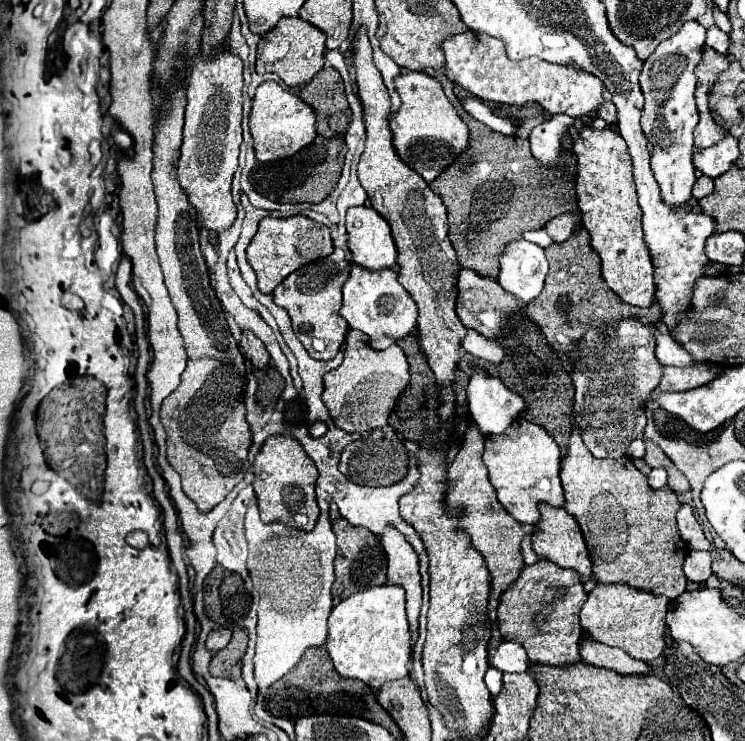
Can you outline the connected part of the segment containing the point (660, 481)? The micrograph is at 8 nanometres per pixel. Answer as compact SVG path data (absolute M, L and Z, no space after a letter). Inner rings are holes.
M655 468L649 474L649 486L651 488L663 488L667 484L667 472L663 468Z

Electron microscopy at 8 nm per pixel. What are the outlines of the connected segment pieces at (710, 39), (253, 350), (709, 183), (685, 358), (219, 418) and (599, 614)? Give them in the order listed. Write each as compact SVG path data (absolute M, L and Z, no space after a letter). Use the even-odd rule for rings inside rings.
M711 26L711 28L707 28L707 46L711 46L713 50L717 50L721 54L727 54L729 36L719 26Z
M243 332L239 344L241 344L245 356L251 360L251 364L253 364L255 368L265 368L265 366L267 366L269 354L267 354L267 350L265 350L265 346L261 344L259 338L255 338L255 336L249 334L249 332Z
M701 176L701 178L695 182L695 186L693 186L693 196L701 200L701 198L707 196L711 190L713 190L713 180L707 178L707 176Z
M655 330L655 340L657 340L657 360L663 366L687 366L693 364L693 358L683 350L681 344L677 344L669 332L659 332Z
M177 84L159 112L153 144L153 186L159 206L157 254L165 274L165 286L179 316L179 332L185 340L187 368L181 384L161 404L161 422L167 432L167 458L179 472L185 494L201 512L217 506L249 472L247 452L253 434L245 420L245 358L229 332L223 308L211 288L209 270L199 248L197 212L181 190L177 178L179 150L183 142L185 86Z
M597 584L581 608L581 626L597 642L617 646L629 656L653 662L665 650L665 614L669 600L627 584Z

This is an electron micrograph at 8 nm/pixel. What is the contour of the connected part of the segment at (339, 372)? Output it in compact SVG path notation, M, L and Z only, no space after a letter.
M349 330L345 340L345 358L341 366L323 376L325 390L323 402L337 428L345 432L371 432L387 424L391 410L397 404L399 394L409 384L409 364L403 350L393 344L385 350L373 350L359 330Z

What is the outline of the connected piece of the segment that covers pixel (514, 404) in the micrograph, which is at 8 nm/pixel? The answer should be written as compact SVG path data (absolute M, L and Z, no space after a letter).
M473 374L467 388L467 406L479 430L487 436L501 434L519 416L525 402L497 376Z

